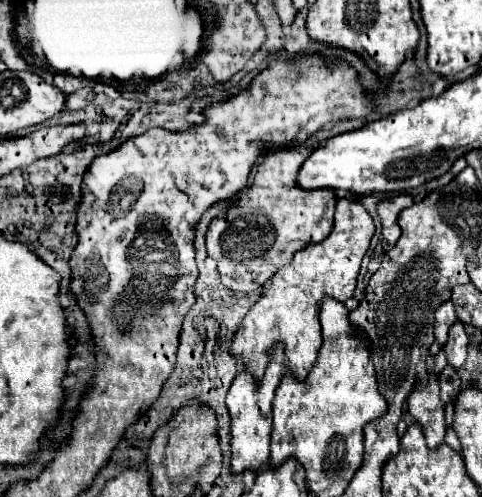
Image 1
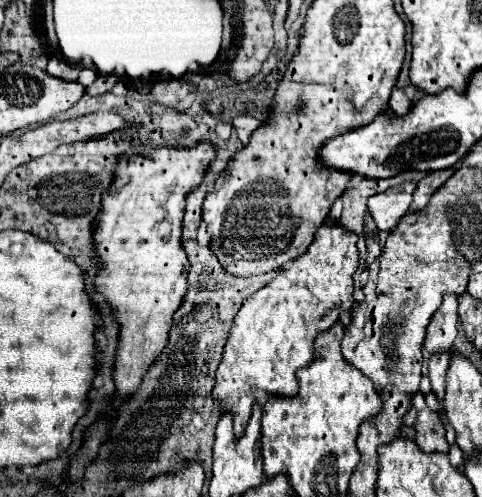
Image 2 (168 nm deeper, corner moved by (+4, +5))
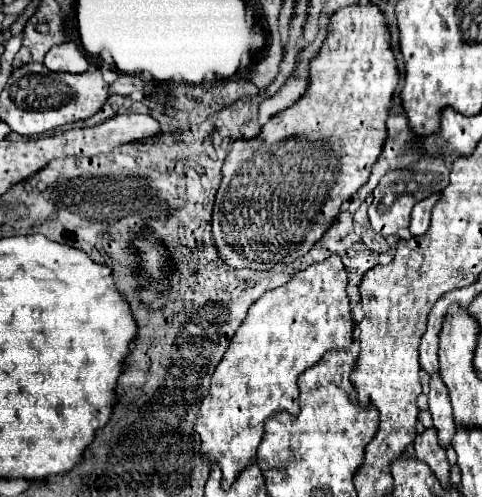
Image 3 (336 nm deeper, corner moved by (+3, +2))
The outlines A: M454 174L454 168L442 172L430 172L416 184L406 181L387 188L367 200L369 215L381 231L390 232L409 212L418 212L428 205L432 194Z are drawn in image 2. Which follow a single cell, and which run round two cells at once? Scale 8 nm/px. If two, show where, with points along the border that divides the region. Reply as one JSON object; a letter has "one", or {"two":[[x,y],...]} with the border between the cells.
{"A":{"two":[[417,184],[412,193],[409,210]]}}

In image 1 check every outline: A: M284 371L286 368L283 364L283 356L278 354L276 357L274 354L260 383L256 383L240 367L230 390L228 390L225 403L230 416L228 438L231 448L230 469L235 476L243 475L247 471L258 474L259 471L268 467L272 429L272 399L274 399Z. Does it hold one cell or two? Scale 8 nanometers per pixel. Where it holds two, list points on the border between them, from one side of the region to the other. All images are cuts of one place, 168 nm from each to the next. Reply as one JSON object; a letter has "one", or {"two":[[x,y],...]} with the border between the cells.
{"A":"one"}

